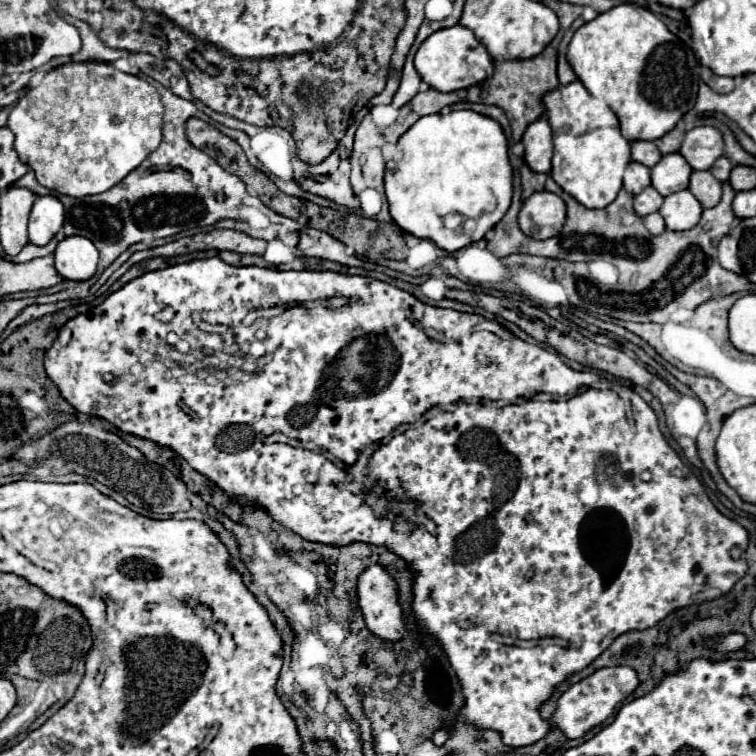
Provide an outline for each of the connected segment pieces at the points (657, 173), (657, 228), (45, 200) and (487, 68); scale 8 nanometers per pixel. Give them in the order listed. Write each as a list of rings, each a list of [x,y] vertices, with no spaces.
[[[681,153],[663,155],[663,159],[651,169],[651,185],[663,195],[671,195],[689,187],[691,165],[681,157]]]
[[[651,213],[651,215],[645,215],[643,217],[643,223],[645,227],[653,233],[653,235],[661,235],[665,231],[665,223],[663,223],[663,217],[659,213]]]
[[[55,195],[37,197],[29,215],[29,241],[35,245],[47,245],[63,227],[63,219],[65,209]]]
[[[453,25],[447,29],[439,29],[435,31],[431,37],[427,37],[423,41],[423,45],[419,47],[417,55],[415,55],[415,69],[421,73],[421,79],[443,93],[449,91],[459,91],[459,89],[467,89],[473,85],[479,85],[487,79],[493,77],[493,59],[487,53],[485,45],[481,45],[473,31],[469,31],[463,25]]]

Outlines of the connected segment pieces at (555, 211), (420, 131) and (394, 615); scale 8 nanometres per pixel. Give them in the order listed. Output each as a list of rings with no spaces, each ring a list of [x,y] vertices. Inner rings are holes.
[[[549,191],[533,193],[519,211],[519,227],[533,239],[551,239],[559,235],[567,217],[565,201]]]
[[[451,111],[451,113],[435,113],[435,115],[425,115],[421,117],[415,125],[411,125],[397,141],[397,149],[401,153],[399,160],[391,161],[386,164],[384,173],[384,189],[387,201],[389,201],[389,211],[391,211],[391,217],[393,221],[407,233],[415,235],[415,237],[421,237],[421,239],[431,239],[433,243],[437,243],[437,247],[441,247],[443,251],[449,251],[449,253],[455,253],[463,247],[467,247],[469,243],[475,243],[479,239],[485,237],[485,233],[495,227],[503,215],[507,213],[509,205],[511,205],[511,197],[513,197],[513,167],[509,163],[509,153],[507,153],[507,139],[505,139],[505,133],[501,129],[501,125],[497,121],[493,121],[491,117],[485,117],[485,115],[479,115],[475,111]]]
[[[375,563],[375,565],[369,565],[367,569],[363,569],[363,573],[359,575],[359,583],[357,583],[357,597],[359,597],[359,607],[365,617],[367,629],[375,637],[379,637],[383,641],[401,641],[407,635],[403,609],[399,605],[397,583],[395,583],[393,575],[381,563]]]

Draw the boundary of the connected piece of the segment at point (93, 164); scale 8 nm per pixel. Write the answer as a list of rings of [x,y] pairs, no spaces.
[[[69,61],[51,69],[37,87],[29,89],[19,99],[9,115],[7,127],[15,133],[15,149],[21,161],[35,171],[35,177],[43,187],[71,197],[85,197],[117,185],[159,147],[163,103],[157,89],[141,77],[127,75],[97,61]]]

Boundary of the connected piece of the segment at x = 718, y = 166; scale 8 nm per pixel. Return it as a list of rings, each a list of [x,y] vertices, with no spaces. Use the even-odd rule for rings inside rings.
[[[719,157],[719,159],[715,161],[711,173],[713,173],[713,177],[715,177],[717,181],[727,181],[731,169],[733,169],[733,163],[731,163],[727,157]]]

